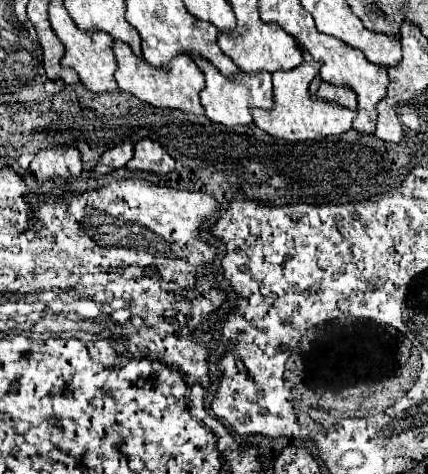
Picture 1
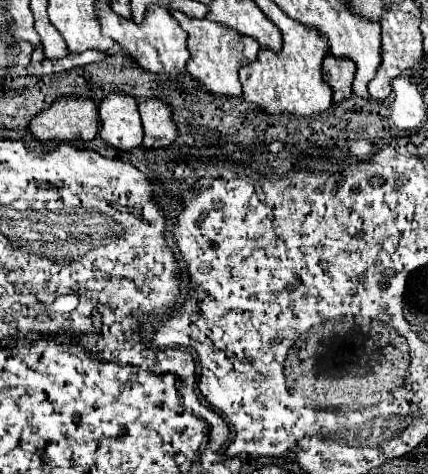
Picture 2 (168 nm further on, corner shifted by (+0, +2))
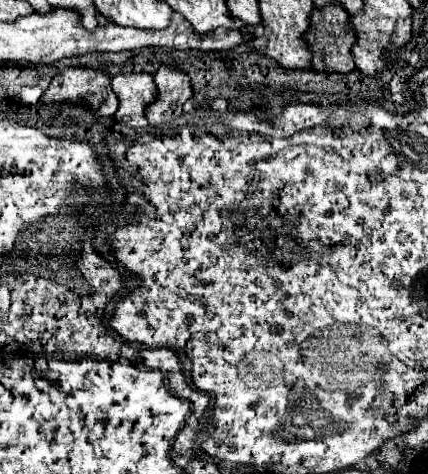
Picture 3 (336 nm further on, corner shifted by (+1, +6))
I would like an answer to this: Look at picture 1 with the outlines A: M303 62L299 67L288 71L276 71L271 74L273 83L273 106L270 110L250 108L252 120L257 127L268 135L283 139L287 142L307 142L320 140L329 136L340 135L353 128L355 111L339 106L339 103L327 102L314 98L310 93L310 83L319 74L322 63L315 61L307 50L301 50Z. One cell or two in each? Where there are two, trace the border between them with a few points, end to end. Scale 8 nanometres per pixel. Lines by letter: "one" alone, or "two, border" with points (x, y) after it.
A: one

